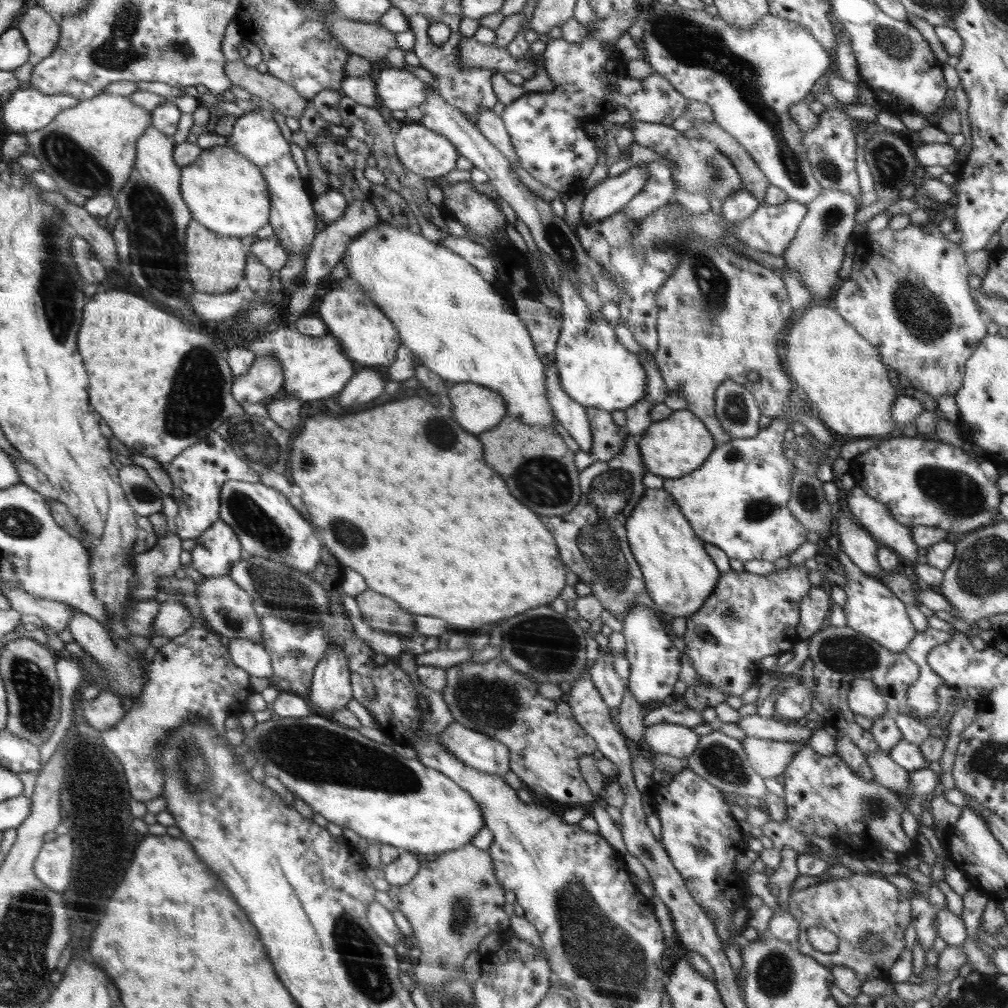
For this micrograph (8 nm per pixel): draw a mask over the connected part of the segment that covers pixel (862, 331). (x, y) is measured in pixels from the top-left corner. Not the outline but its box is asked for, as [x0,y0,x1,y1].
[832,223,988,399]

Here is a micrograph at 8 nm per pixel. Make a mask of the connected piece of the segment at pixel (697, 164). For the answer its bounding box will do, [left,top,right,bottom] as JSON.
[623,119,743,202]

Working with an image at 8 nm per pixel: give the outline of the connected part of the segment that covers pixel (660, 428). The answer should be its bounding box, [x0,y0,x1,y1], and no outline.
[637,408,718,479]

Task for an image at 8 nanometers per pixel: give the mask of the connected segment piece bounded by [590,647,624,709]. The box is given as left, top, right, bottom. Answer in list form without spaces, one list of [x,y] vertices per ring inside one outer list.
[[[608,647],[608,655],[606,657],[598,657],[595,664],[590,668],[590,677],[594,681],[594,685],[598,688],[598,693],[602,696],[602,701],[609,707],[609,709],[619,708],[622,704],[622,696],[624,695],[624,680],[620,679],[614,670],[614,657],[610,653],[611,649]]]

